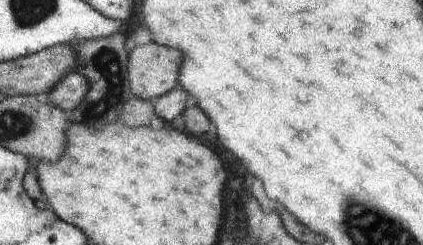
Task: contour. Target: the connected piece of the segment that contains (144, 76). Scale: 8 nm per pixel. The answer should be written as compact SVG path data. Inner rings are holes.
M155 42L142 44L128 53L127 79L132 94L148 101L178 87L181 53Z

